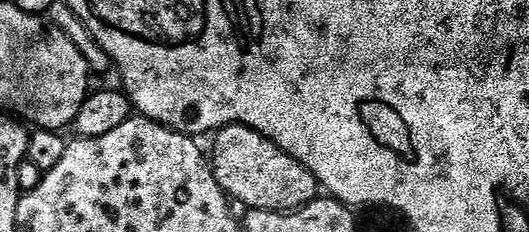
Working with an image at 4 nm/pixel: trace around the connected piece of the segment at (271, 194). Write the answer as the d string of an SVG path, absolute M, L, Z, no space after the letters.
M227 125L213 140L211 153L209 149L211 174L232 202L240 201L248 210L289 213L314 201L320 192L319 180L305 166L249 127Z

